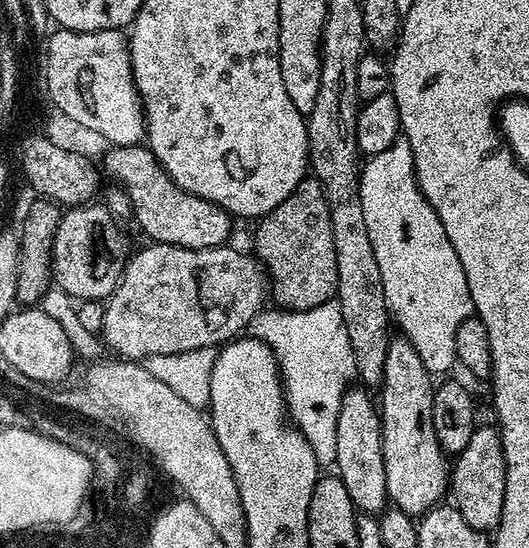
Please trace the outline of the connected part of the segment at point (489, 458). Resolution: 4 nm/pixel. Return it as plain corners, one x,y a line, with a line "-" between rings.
475,425
472,440
468,440
464,452
460,452
452,462
448,487
452,505
458,509
460,516
464,516
464,520
468,520
468,524
472,524
472,528
493,532
498,529
500,516
504,512
505,483
506,461
502,451
502,435
493,425

